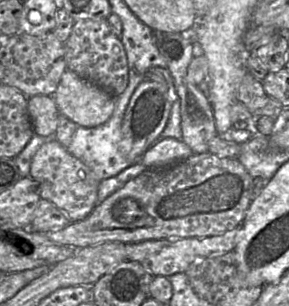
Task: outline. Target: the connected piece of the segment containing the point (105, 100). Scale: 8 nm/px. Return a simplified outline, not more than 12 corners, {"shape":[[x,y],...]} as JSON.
{"shape":[[69,70],[53,97],[83,127],[105,123],[114,96]]}

